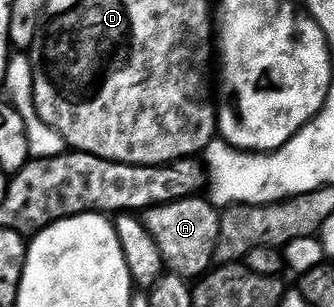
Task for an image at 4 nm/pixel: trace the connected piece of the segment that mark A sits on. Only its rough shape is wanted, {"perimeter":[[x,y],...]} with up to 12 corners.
{"perimeter":[[208,198],[151,207],[143,222],[165,266],[193,281],[219,255]]}

